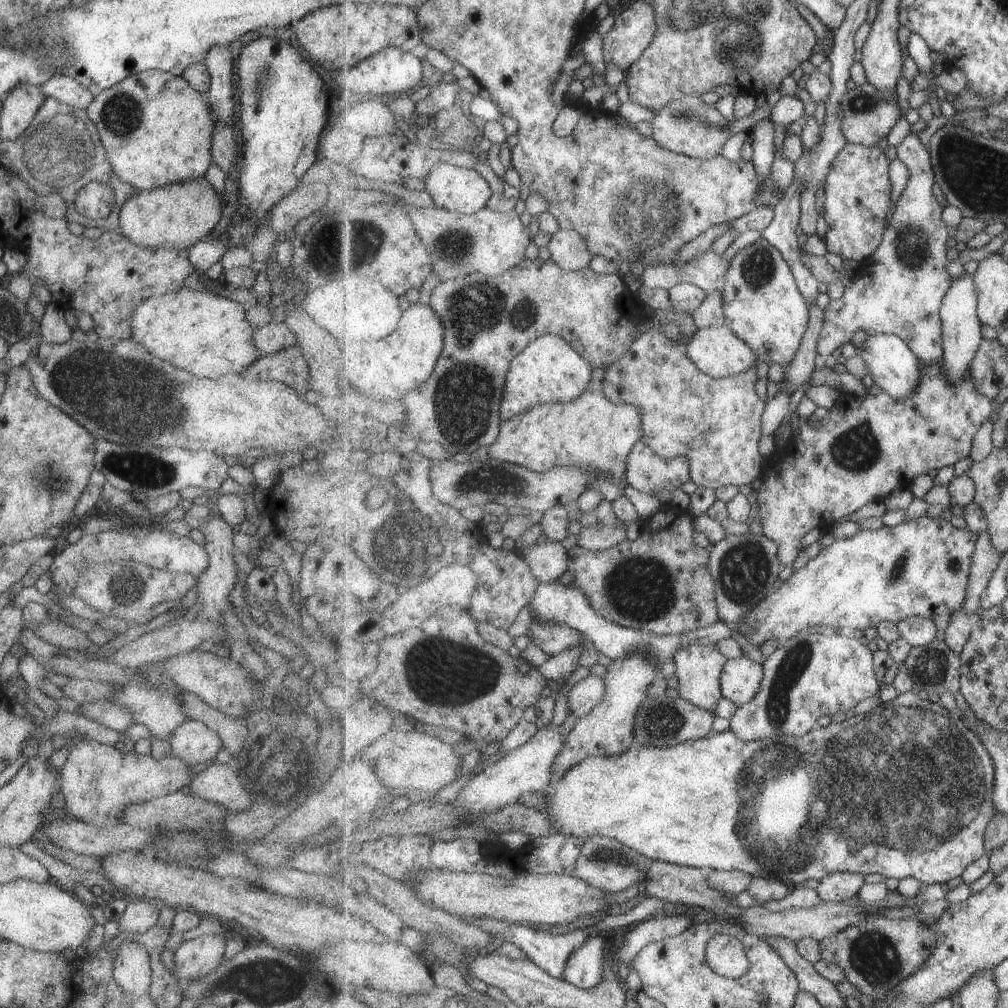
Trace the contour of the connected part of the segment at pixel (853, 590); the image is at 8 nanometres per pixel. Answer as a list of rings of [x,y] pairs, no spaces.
[[[925,516],[910,522],[904,521],[895,528],[884,526],[880,530],[861,530],[852,538],[836,540],[784,581],[768,598],[757,603],[752,612],[748,612],[744,622],[748,622],[752,630],[756,631],[752,632],[749,640],[761,648],[769,640],[781,643],[798,636],[800,632],[815,632],[823,626],[831,626],[837,631],[850,627],[865,632],[886,621],[900,624],[917,615],[932,619],[941,614],[952,617],[964,610],[968,600],[979,538],[968,527],[957,528],[942,517]]]

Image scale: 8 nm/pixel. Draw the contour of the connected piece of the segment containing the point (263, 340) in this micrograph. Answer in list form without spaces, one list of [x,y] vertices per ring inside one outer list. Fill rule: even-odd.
[[[284,323],[264,324],[254,330],[252,338],[260,356],[275,354],[284,348],[297,345],[294,332]]]

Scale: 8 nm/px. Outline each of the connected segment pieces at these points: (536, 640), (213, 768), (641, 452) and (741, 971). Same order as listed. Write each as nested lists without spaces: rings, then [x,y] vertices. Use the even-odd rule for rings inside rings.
[[[533,618],[533,625],[528,634],[532,644],[539,646],[550,657],[558,656],[566,652],[568,648],[574,648],[582,644],[585,634],[568,624],[548,624],[548,622],[538,622]]]
[[[210,764],[206,770],[192,778],[189,786],[191,794],[218,804],[228,812],[240,813],[255,808],[255,800],[242,787],[233,764]]]
[[[644,442],[634,448],[629,462],[629,483],[651,495],[662,490],[673,492],[693,480],[690,460],[686,456],[664,459]]]
[[[724,934],[708,944],[708,962],[718,974],[731,978],[743,978],[752,964],[746,946],[738,938]]]

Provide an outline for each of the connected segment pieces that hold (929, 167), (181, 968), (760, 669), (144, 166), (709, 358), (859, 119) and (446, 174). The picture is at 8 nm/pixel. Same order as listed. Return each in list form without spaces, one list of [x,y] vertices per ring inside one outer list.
[[[910,133],[904,140],[904,142],[898,148],[898,157],[908,164],[908,167],[911,169],[912,179],[908,184],[908,188],[898,203],[896,203],[896,212],[890,220],[890,226],[885,235],[885,240],[883,241],[882,247],[878,248],[878,251],[870,258],[860,264],[860,269],[858,272],[858,280],[854,281],[849,288],[845,290],[844,295],[839,300],[833,300],[826,309],[826,323],[824,331],[822,332],[822,337],[819,341],[819,353],[821,355],[830,356],[834,355],[835,350],[846,346],[848,343],[852,343],[852,338],[856,336],[856,332],[863,330],[867,332],[868,335],[874,336],[874,334],[894,334],[900,336],[903,340],[906,340],[910,347],[917,353],[917,356],[921,358],[921,361],[924,364],[942,364],[945,360],[945,321],[942,317],[942,308],[945,307],[946,296],[950,294],[950,290],[954,288],[956,284],[956,279],[952,275],[952,272],[948,270],[950,268],[950,263],[952,260],[948,260],[948,242],[950,242],[950,237],[953,236],[954,228],[946,224],[945,220],[945,208],[942,208],[940,200],[936,198],[934,194],[934,184],[937,183],[937,170],[933,164],[933,157],[931,154],[931,148],[927,148],[924,145],[924,142],[920,140],[920,134]]]
[[[200,935],[194,940],[186,940],[176,950],[174,956],[174,969],[171,973],[178,982],[188,979],[196,979],[209,972],[213,972],[221,961],[225,959],[226,936],[223,935]]]
[[[746,656],[729,660],[722,676],[724,697],[740,707],[749,704],[761,692],[766,672],[764,664]]]
[[[149,69],[133,76],[127,77],[126,80],[100,92],[92,100],[92,104],[88,106],[87,114],[91,122],[94,122],[99,133],[99,139],[106,150],[109,164],[112,170],[116,172],[119,180],[130,184],[137,192],[150,191],[156,188],[164,188],[168,184],[180,184],[182,182],[190,182],[190,180],[198,180],[204,178],[210,164],[213,162],[212,157],[212,134],[214,134],[214,116],[211,114],[209,104],[206,101],[204,94],[197,92],[190,84],[180,76],[172,76],[167,72],[160,70]]]
[[[728,325],[710,326],[699,329],[692,338],[692,342],[687,345],[688,354],[691,360],[709,376],[713,378],[725,378],[731,375],[738,375],[754,367],[758,362],[757,353],[746,344],[741,337]]]
[[[869,81],[863,86],[850,90],[842,98],[842,130],[846,134],[849,143],[859,143],[867,146],[877,146],[884,138],[888,139],[892,128],[900,122],[902,118],[902,108],[894,100],[886,100],[886,97],[874,84]]]
[[[440,163],[426,179],[427,192],[440,209],[474,215],[488,207],[493,186],[478,170]]]

